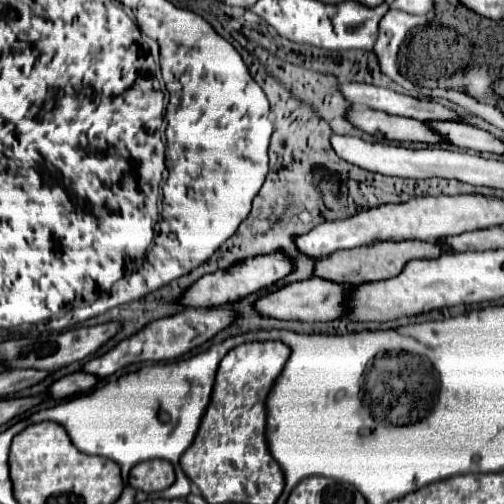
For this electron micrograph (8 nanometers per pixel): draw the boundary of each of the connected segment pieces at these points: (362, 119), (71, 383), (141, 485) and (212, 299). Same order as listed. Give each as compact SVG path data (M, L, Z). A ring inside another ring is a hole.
M351 109L347 117L355 127L373 135L387 137L391 141L419 141L427 145L449 143L445 135L439 135L439 131L435 131L433 127L407 117L397 117L373 109Z
M77 371L77 373L65 375L65 377L61 377L59 381L55 381L55 383L49 387L49 393L51 393L53 399L61 401L61 399L69 399L69 397L79 395L79 393L87 393L89 389L93 389L93 387L97 385L97 381L99 381L97 375Z
M151 459L135 465L129 473L129 485L137 491L153 493L169 489L175 483L173 465L165 459Z
M271 253L271 255L257 255L251 259L243 259L223 271L215 271L211 275L201 277L199 281L195 281L187 293L183 295L181 303L189 305L189 307L217 307L217 305L225 305L237 299L243 299L249 293L255 293L263 287L273 285L275 281L287 277L293 271L293 263L287 259L285 253Z

